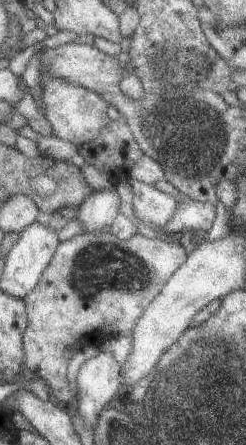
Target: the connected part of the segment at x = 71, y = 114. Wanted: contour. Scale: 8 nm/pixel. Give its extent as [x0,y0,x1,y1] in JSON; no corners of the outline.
[41,73,111,147]

